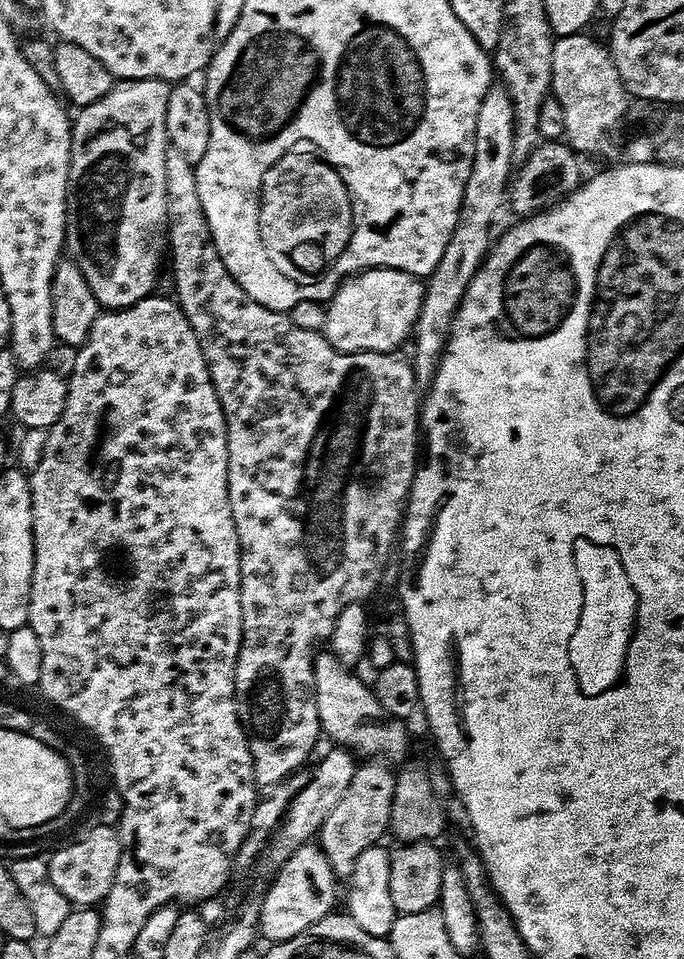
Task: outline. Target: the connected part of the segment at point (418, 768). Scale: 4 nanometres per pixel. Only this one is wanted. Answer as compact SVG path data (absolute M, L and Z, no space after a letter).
M416 760L413 764L405 763L404 769L396 772L394 782L394 802L390 802L390 822L388 827L397 841L413 844L414 842L439 841L444 827L448 824L448 808L444 799L450 796L450 781L445 769L439 763L427 764Z

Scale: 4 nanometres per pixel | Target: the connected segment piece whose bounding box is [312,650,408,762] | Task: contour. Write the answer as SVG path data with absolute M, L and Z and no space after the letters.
M330 650L317 651L312 658L314 666L314 686L312 689L316 692L316 717L320 720L320 727L325 737L332 739L333 745L347 748L349 752L360 758L383 758L385 761L392 760L403 761L404 755L408 752L408 732L405 721L397 720L393 717L386 716L382 706L378 702L375 691L368 688L355 675L353 669L345 668L338 662L336 655Z

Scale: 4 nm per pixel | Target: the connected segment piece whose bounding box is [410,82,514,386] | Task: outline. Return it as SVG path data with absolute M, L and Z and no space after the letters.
M493 82L486 90L486 98L482 98L482 106L478 106L478 122L474 125L474 162L470 178L466 178L466 190L462 190L462 206L458 210L458 222L454 222L454 234L450 242L446 242L442 259L427 276L424 285L422 306L414 329L416 353L410 356L417 385L428 386L432 383L452 328L452 319L466 294L466 286L470 286L470 278L474 278L493 243L492 223L500 207L505 207L513 175L514 106L503 84Z

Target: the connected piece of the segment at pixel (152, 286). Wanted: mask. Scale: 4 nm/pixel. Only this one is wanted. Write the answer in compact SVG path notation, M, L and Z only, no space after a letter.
M117 79L113 83L112 88L106 94L102 94L102 98L98 98L98 102L90 102L90 106L79 109L75 113L72 120L72 157L70 158L70 174L68 175L68 209L66 210L66 230L64 231L64 246L66 249L67 259L74 261L78 266L78 270L82 272L82 278L86 278L86 286L90 286L90 290L94 294L94 298L99 302L101 309L115 310L118 308L129 308L134 302L138 302L142 298L153 295L157 291L156 279L160 276L160 255L165 255L166 244L156 231L165 227L168 219L168 199L166 198L166 154L169 151L170 145L168 142L168 135L166 134L166 102L170 102L170 90L172 84L166 80L121 80Z

